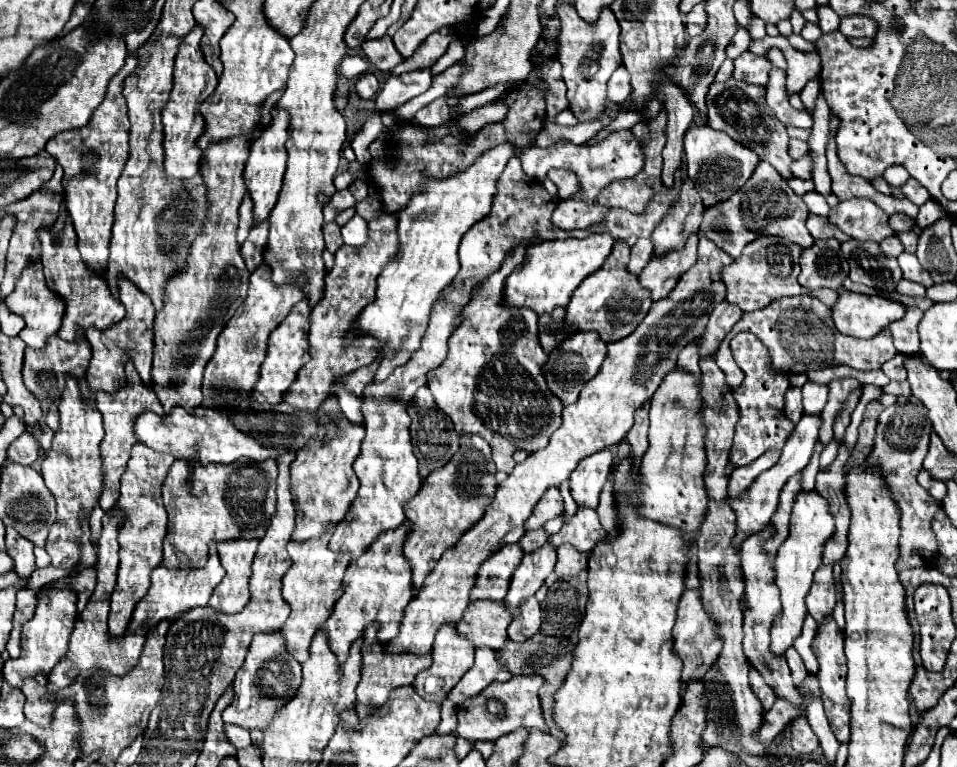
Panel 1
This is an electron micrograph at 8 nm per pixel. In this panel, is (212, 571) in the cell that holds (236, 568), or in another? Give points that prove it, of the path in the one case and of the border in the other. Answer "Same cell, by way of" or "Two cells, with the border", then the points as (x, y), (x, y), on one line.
Two cells, with the border (208, 605), (213, 590), (215, 590), (217, 584), (221, 583), (226, 574), (226, 570), (223, 568), (218, 555), (216, 543)

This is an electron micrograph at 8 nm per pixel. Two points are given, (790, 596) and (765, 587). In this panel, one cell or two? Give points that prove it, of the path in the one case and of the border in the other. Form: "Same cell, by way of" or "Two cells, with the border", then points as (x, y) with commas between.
Two cells, with the border (773, 558), (774, 581), (777, 585), (778, 593), (780, 593), (781, 611), (778, 616), (775, 616), (773, 623), (770, 625), (769, 647)

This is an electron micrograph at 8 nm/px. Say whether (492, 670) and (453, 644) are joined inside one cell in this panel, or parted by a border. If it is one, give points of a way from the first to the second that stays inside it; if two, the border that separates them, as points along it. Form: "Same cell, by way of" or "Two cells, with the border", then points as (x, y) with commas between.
Two cells, with the border (447, 699), (447, 694), (459, 683), (459, 680), (463, 678), (467, 670), (473, 667), (476, 645)

